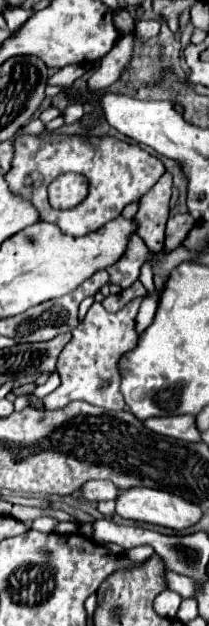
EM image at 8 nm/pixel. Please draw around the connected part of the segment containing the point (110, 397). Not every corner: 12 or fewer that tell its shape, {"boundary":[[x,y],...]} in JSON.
{"boundary":[[141,297],[93,303],[43,403],[123,409],[119,359],[137,345]]}

